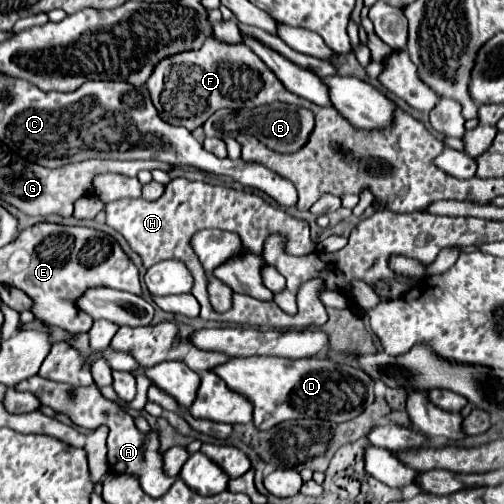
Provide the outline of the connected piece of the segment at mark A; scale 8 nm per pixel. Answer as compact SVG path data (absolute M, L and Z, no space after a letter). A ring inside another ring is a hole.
M32 376L16 386L18 390L34 394L40 404L50 406L58 414L66 414L74 426L80 426L84 430L96 430L100 426L108 428L108 466L112 474L132 474L138 478L140 488L150 498L160 498L168 492L168 488L174 484L174 478L164 474L162 468L162 454L158 452L158 432L150 430L148 434L142 434L132 416L118 404L100 394L100 388L96 384L90 386L68 386L62 382L54 382L42 376Z

